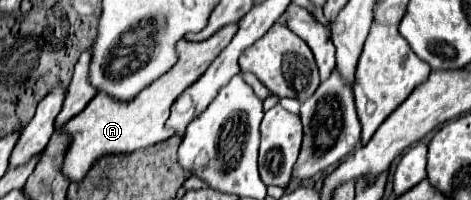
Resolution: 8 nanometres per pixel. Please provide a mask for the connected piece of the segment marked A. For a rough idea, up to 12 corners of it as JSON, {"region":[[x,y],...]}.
{"region":[[238,24],[202,42],[128,102],[106,92],[64,126],[62,172],[82,180],[110,152],[174,136],[170,106],[228,46]]}

